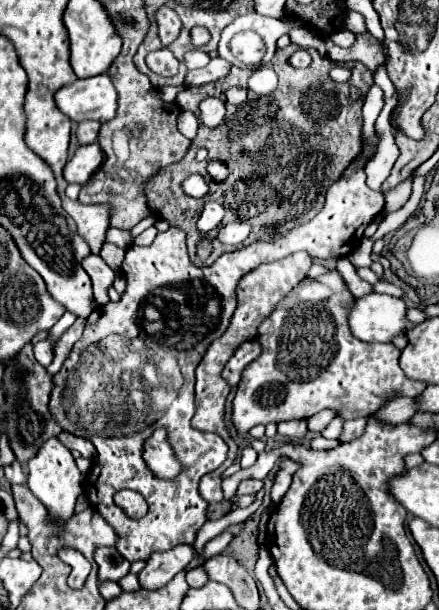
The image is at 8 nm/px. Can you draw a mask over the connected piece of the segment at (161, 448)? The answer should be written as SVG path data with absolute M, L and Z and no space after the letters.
M156 428L152 436L144 442L142 452L148 468L152 468L156 478L174 480L182 472L182 464L176 460L172 447L167 443L166 429Z

